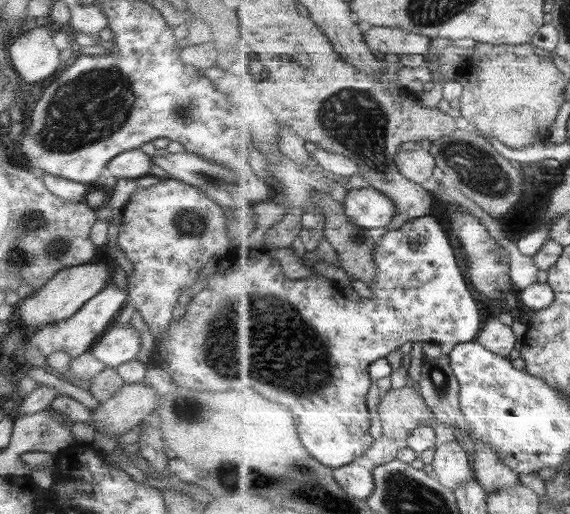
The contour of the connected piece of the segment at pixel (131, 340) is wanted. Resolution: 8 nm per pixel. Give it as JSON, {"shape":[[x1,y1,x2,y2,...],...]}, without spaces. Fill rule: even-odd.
{"shape":[[113,321,88,350,88,354,102,362,105,368,116,369,135,359,138,348,140,336,131,325,116,325]]}

